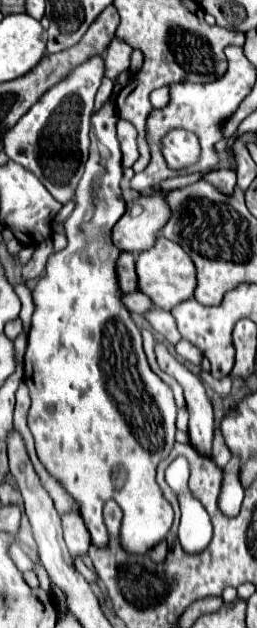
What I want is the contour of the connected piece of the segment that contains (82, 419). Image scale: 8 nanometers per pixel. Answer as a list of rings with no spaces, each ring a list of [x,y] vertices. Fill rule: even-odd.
[[[113,97],[91,117],[93,143],[89,149],[89,161],[75,191],[75,211],[65,221],[65,235],[69,243],[47,259],[47,275],[39,279],[31,291],[35,313],[27,339],[23,379],[31,395],[27,427],[33,433],[37,457],[79,503],[81,517],[91,533],[93,545],[107,545],[103,505],[113,499],[123,511],[123,549],[135,555],[145,555],[165,539],[173,525],[173,509],[155,481],[155,469],[175,445],[177,407],[171,389],[149,369],[141,347],[141,333],[129,311],[119,303],[121,293],[115,283],[115,259],[119,257],[119,249],[111,243],[111,227],[125,211],[119,187],[123,165],[119,141],[115,137],[117,119],[119,115],[115,111]]]

